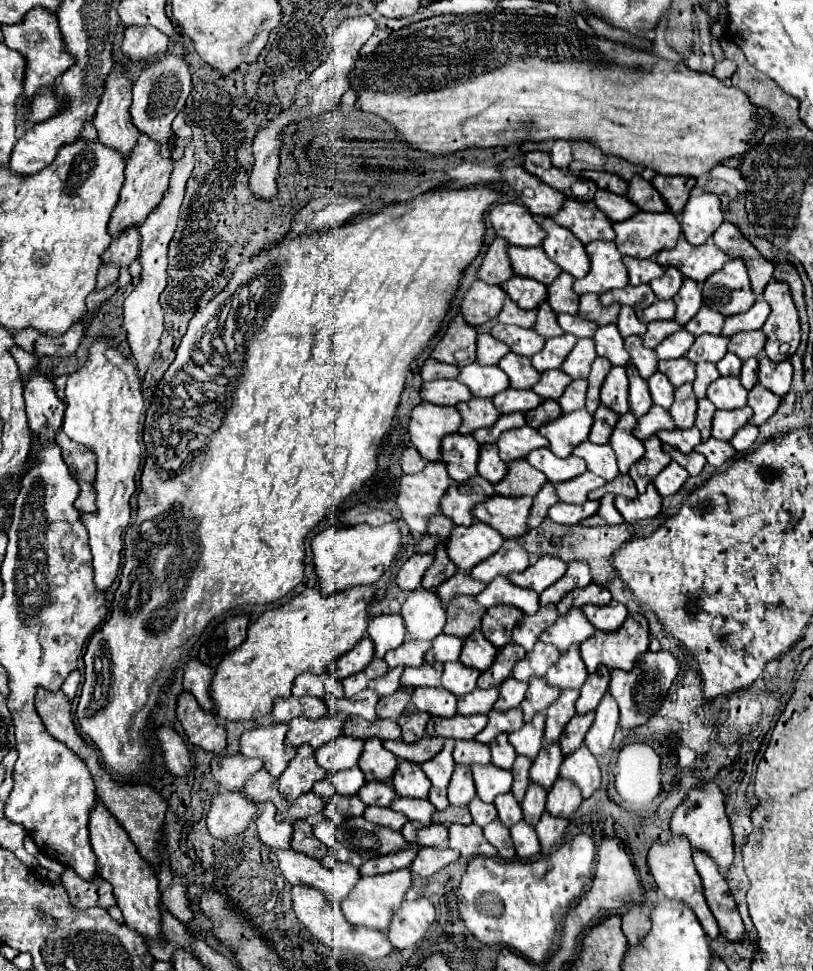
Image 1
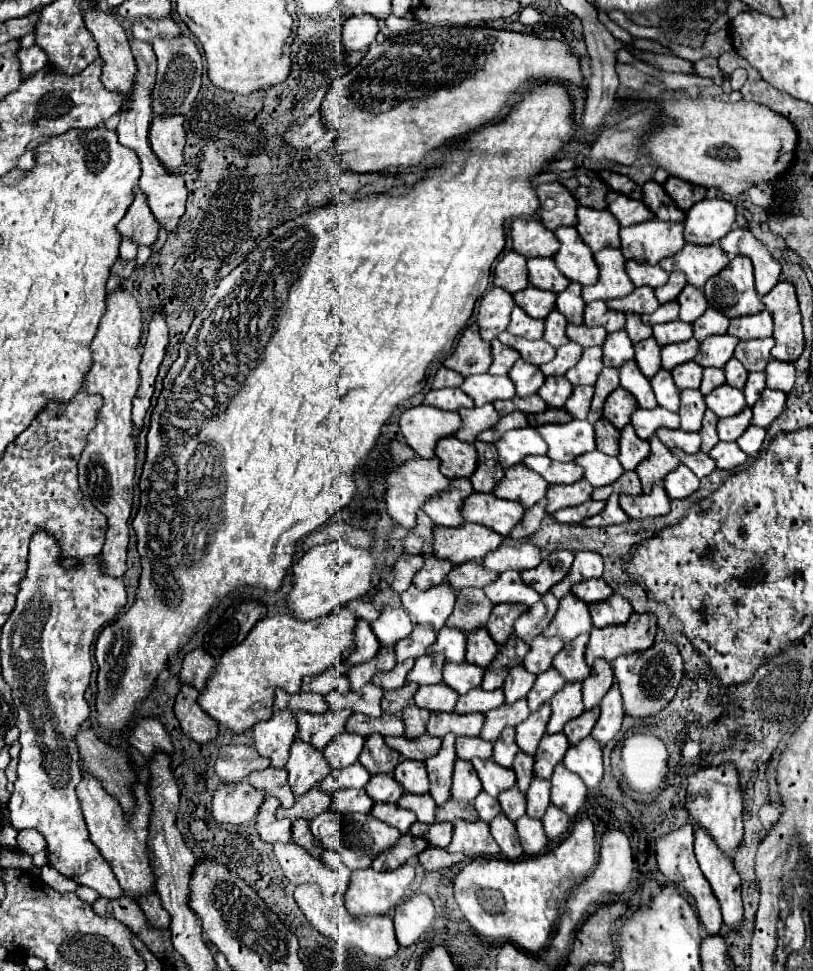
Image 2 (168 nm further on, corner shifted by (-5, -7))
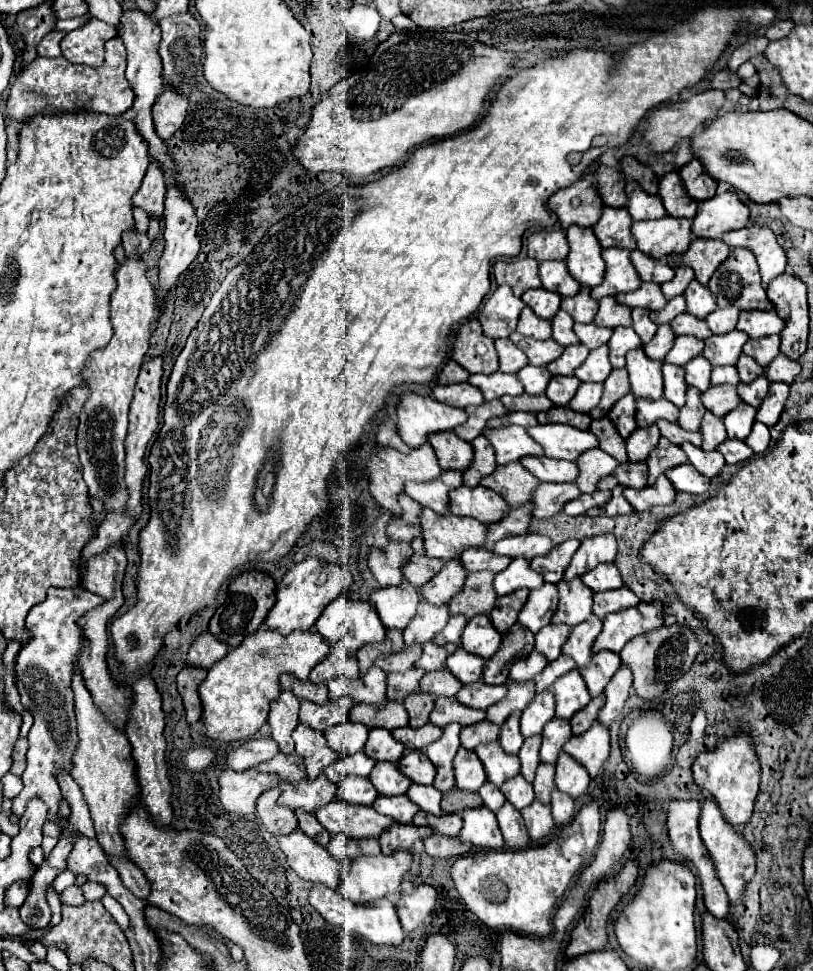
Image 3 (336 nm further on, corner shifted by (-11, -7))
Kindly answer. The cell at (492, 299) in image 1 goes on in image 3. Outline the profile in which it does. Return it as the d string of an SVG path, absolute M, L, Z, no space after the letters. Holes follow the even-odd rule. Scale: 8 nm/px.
M499 286L483 304L477 316L481 322L483 334L487 334L493 340L507 338L511 332L515 332L517 318L523 308L525 308L525 302L513 294L511 286Z

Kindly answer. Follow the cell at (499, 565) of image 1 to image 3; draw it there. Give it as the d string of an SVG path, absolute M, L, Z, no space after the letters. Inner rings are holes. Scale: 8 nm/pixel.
M523 534L523 536L515 536L515 538L503 538L499 542L495 542L493 552L499 556L509 556L509 558L517 558L523 556L527 560L535 558L537 554L547 554L553 548L551 538L543 536L543 534Z

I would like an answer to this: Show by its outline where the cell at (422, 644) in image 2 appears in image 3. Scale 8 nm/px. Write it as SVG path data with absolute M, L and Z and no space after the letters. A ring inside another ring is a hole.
M419 602L419 610L415 612L415 618L407 624L407 630L403 630L405 634L405 642L429 642L433 640L433 636L445 628L449 620L449 610L447 606L427 606L427 602Z

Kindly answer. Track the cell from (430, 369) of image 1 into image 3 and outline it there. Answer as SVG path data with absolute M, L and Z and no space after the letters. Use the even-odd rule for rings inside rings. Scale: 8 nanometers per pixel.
M449 360L443 370L437 376L437 384L455 384L455 382L465 382L469 378L469 372L463 370L463 366L459 366L455 360Z

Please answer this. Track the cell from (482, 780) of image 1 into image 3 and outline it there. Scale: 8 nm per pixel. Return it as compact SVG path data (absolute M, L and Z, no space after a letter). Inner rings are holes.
M497 740L495 742L487 742L483 746L477 746L475 754L483 762L487 778L495 786L501 786L505 780L509 780L515 774L519 774L519 756L517 754L507 754L499 746Z

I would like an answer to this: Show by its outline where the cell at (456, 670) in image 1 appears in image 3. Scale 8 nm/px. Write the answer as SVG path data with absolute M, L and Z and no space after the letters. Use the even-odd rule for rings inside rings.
M457 648L447 658L447 668L463 684L477 682L483 676L483 664L485 664L483 658L475 658L475 654L467 654L467 650L463 650L463 648Z

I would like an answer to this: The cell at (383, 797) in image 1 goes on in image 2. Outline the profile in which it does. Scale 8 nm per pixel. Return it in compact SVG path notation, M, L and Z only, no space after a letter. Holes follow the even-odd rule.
M389 774L371 776L371 780L365 786L365 792L373 802L383 802L383 804L397 804L397 800L403 796L403 788Z

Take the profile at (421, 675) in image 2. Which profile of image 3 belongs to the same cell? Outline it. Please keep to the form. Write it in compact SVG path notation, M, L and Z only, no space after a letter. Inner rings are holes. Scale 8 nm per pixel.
M427 642L427 646L423 646L423 656L419 658L419 662L415 666L423 668L425 672L427 670L439 670L445 666L445 660L447 656L455 650L455 646L451 644L445 644L445 646L437 646L433 642Z

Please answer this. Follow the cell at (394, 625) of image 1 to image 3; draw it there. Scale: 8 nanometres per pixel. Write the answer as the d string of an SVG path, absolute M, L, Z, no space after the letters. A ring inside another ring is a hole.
M403 580L403 586L375 590L369 596L369 600L377 608L379 618L385 628L403 630L417 610L419 594L417 594L417 588L411 586L411 582Z

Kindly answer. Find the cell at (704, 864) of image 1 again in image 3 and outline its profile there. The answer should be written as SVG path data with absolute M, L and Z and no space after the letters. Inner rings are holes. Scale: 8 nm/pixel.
M705 798L705 804L701 808L699 814L699 830L701 830L701 838L709 850L709 854L713 856L719 880L723 882L731 904L737 904L741 900L741 894L747 886L747 882L753 878L755 874L755 852L751 850L751 846L747 846L745 838L737 834L737 830L731 830L731 826L727 826L723 814L719 814L719 806L715 806L715 798Z

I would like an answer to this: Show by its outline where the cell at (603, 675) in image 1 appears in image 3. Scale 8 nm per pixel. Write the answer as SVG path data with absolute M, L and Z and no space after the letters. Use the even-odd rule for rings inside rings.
M611 650L593 654L591 666L587 666L587 670L581 670L581 676L587 682L591 696L603 694L607 682L611 680L611 676L617 672L619 666L621 666L621 658L619 654L611 654Z

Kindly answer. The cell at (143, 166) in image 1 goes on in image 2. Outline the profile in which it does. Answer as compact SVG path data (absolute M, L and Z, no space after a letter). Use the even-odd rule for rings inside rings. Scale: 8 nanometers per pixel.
M155 116L149 130L151 150L171 174L179 172L185 148L183 116Z

